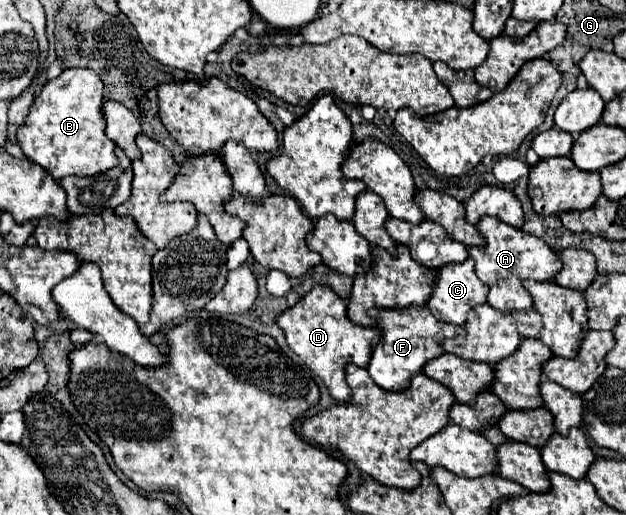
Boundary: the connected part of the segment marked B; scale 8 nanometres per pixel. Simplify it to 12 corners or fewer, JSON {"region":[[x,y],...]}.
{"region":[[64,69],[18,143],[56,181],[118,165],[102,81]]}

